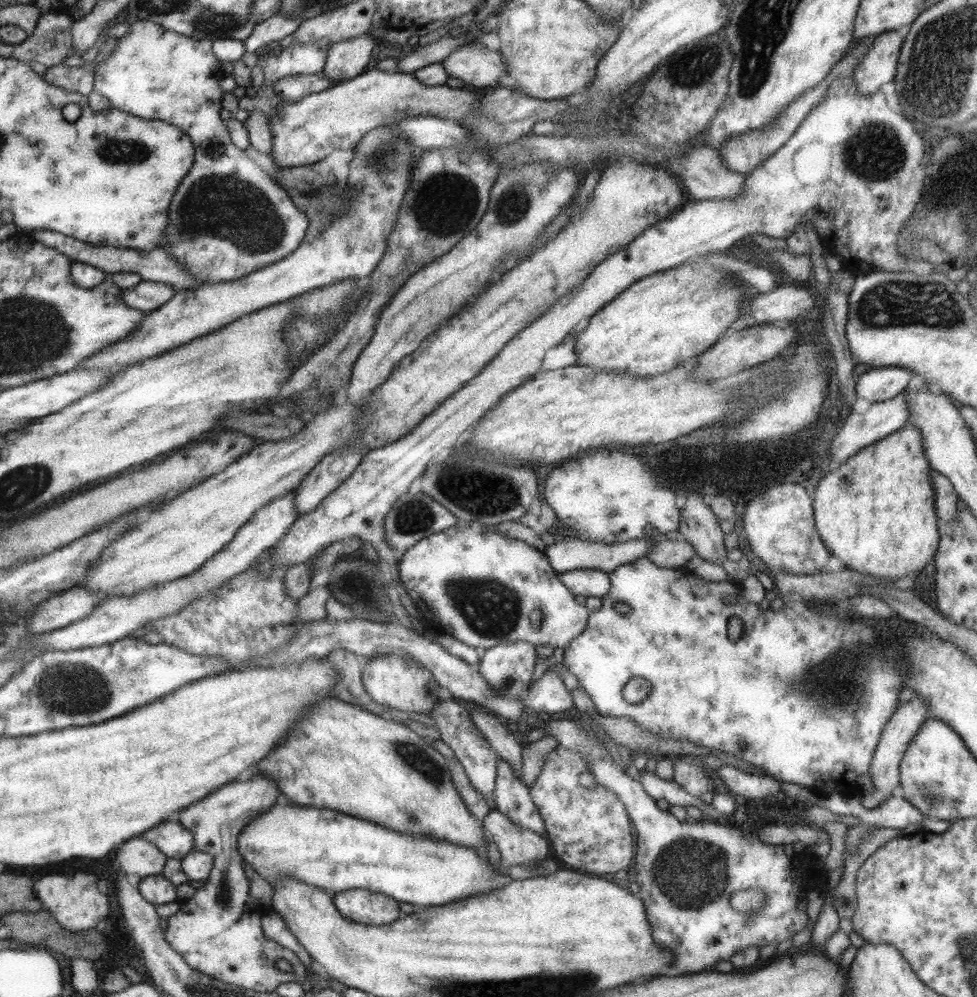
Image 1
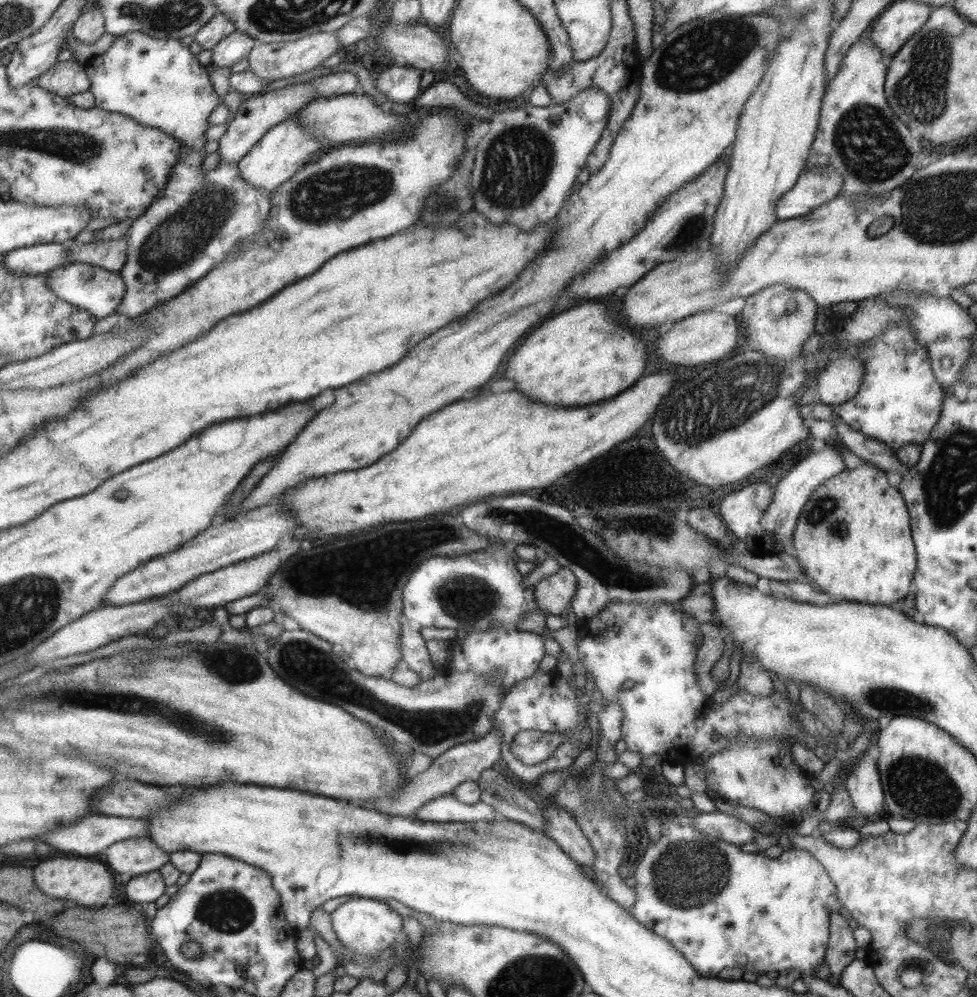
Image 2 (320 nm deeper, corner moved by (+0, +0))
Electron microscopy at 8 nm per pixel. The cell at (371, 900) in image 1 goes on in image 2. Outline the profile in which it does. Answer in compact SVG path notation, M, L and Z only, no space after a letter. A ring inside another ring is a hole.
M353 897L343 902L331 914L332 930L337 940L355 954L370 956L386 953L401 936L401 920L382 900L363 897Z

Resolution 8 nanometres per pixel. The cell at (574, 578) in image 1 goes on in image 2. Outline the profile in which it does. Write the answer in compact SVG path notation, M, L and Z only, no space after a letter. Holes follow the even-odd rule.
M568 568L542 578L532 586L533 601L545 615L559 616L573 598L576 591L575 575Z

